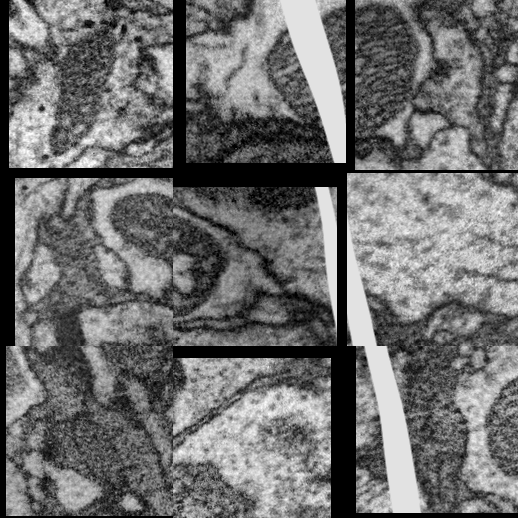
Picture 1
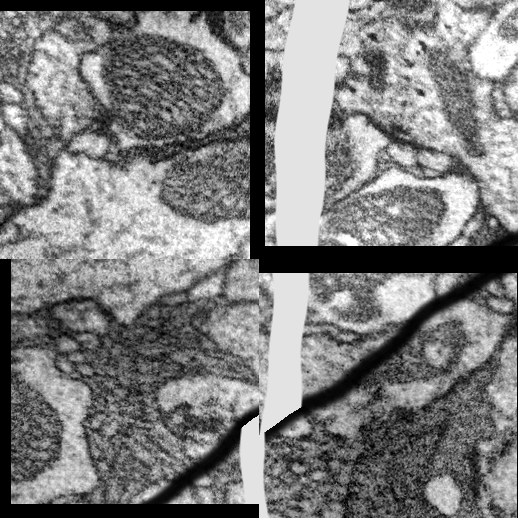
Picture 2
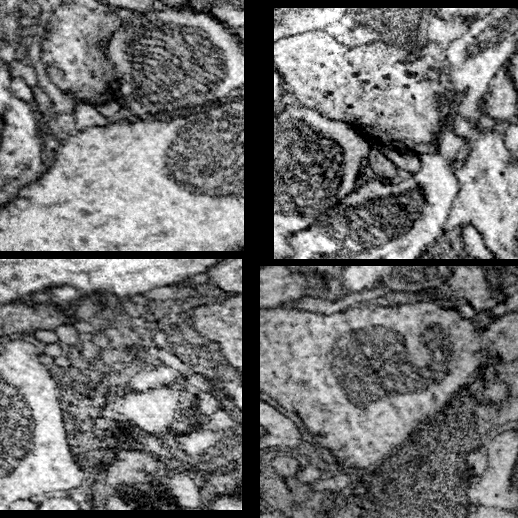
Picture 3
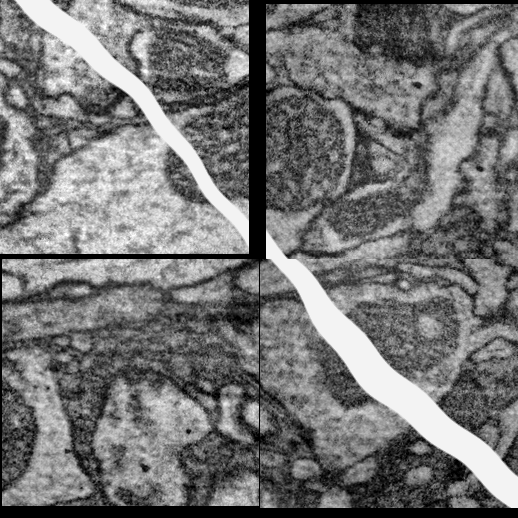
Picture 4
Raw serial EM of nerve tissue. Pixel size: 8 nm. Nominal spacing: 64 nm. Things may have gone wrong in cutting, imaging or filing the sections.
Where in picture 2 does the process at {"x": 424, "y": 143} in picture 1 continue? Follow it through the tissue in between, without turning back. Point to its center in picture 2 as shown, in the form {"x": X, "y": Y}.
{"x": 93, "y": 144}

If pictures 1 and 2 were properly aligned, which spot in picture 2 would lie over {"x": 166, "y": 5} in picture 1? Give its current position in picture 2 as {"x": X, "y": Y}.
{"x": 378, "y": 3}

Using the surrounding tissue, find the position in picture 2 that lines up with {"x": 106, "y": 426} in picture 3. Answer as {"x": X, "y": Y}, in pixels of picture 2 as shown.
{"x": 133, "y": 433}

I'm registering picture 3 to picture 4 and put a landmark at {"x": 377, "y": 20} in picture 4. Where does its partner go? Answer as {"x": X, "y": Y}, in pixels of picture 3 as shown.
{"x": 373, "y": 35}

